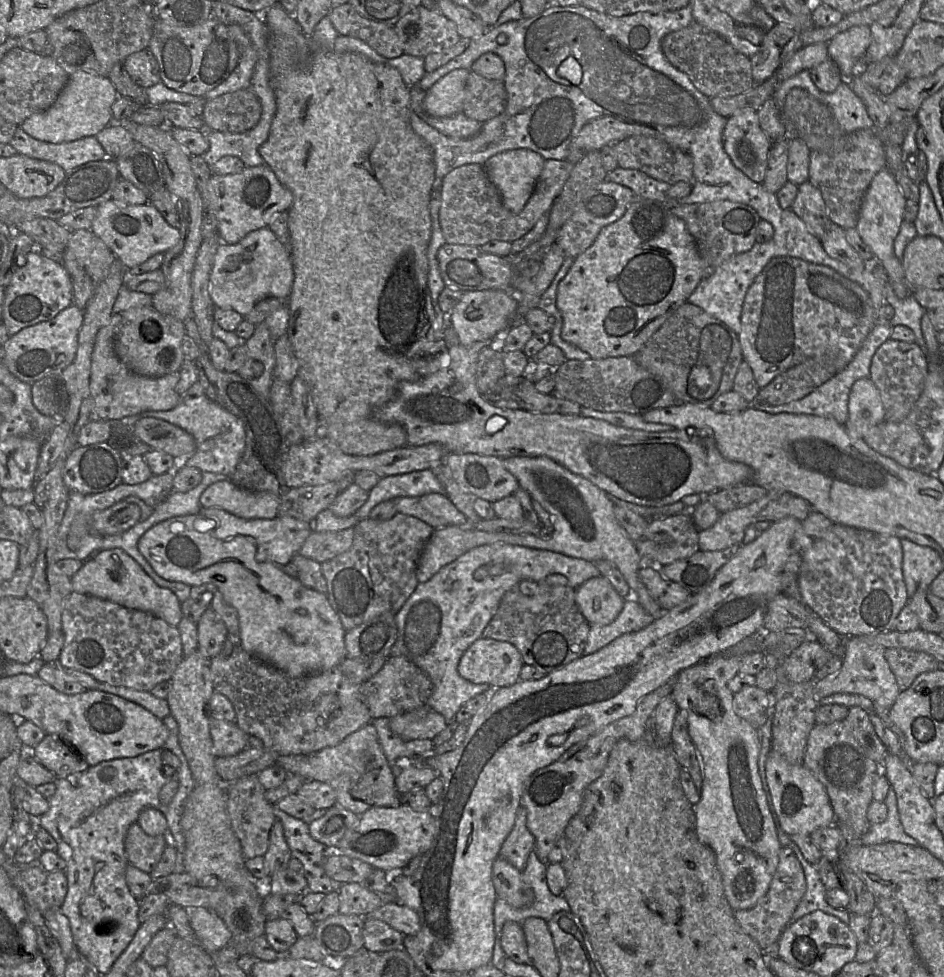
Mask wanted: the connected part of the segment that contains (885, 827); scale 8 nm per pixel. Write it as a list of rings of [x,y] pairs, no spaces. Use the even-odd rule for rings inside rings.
[[[891,787],[884,803],[888,810],[886,820],[879,824],[871,824],[867,833],[861,838],[861,844],[874,845],[888,842],[900,842],[911,846],[919,845],[917,840],[910,837],[904,831],[900,820],[897,796]]]

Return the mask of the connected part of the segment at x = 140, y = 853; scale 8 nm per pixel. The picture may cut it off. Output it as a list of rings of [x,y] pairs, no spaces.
[[[138,822],[132,823],[124,839],[125,853],[129,864],[150,874],[170,842],[168,834],[150,836],[143,831]]]

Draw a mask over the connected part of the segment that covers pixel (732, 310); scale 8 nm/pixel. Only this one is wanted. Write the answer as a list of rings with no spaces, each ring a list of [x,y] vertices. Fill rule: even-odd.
[[[691,3],[676,11],[637,12],[620,17],[600,13],[582,5],[548,5],[544,11],[531,18],[522,17],[520,20],[506,22],[498,26],[494,25],[482,36],[471,39],[469,46],[462,54],[435,71],[426,72],[418,86],[427,91],[452,70],[470,69],[481,55],[493,52],[501,57],[505,64],[504,85],[507,91],[505,110],[498,116],[484,122],[476,135],[465,139],[450,137],[439,132],[413,111],[410,114],[412,128],[432,149],[437,182],[457,167],[465,164],[484,165],[493,155],[509,150],[529,149],[537,152],[545,160],[562,160],[571,155],[573,151],[600,151],[605,146],[613,145],[631,136],[657,138],[668,143],[673,149],[679,149],[689,154],[693,162],[694,182],[692,191],[688,196],[679,200],[661,202],[667,202],[670,205],[673,214],[685,222],[688,231],[695,239],[700,230],[696,217],[698,204],[715,200],[730,200],[751,206],[757,211],[761,219],[773,225],[774,235],[769,241],[756,242],[749,251],[736,254],[715,268],[710,276],[700,281],[689,296],[688,303],[702,308],[711,316],[725,323],[736,334],[739,334],[742,307],[749,287],[771,259],[781,256],[797,257],[807,262],[828,266],[849,280],[858,283],[869,294],[875,310],[876,325],[844,370],[838,372],[833,378],[800,400],[772,406],[759,403],[759,396],[757,396],[756,400],[750,403],[752,407],[771,414],[809,414],[834,418],[838,423],[845,424],[848,419],[848,402],[852,385],[856,380],[870,376],[870,365],[874,353],[880,345],[891,338],[894,326],[885,318],[885,307],[888,304],[886,284],[890,282],[889,278],[884,267],[875,256],[864,261],[865,267],[862,271],[853,270],[839,260],[830,257],[820,240],[809,232],[803,220],[795,212],[791,209],[782,209],[776,195],[768,192],[763,183],[751,180],[734,166],[723,146],[723,131],[727,118],[714,111],[710,98],[694,86],[686,73],[670,63],[662,49],[662,39],[665,35],[685,28],[694,21]],[[568,59],[574,59],[572,66],[574,65],[581,70],[579,84],[573,84],[558,74],[559,66]]]

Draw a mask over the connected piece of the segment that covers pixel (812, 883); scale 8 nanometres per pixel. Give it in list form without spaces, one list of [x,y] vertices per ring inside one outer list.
[[[777,829],[778,839],[782,847],[789,847],[796,855],[801,863],[805,878],[806,878],[806,892],[799,902],[797,909],[792,915],[791,921],[795,922],[801,917],[812,913],[814,911],[823,911],[827,914],[833,915],[849,925],[850,913],[847,909],[836,909],[830,906],[826,901],[827,888],[824,886],[818,871],[818,867],[806,861],[800,849],[791,840],[790,836],[781,829]]]

